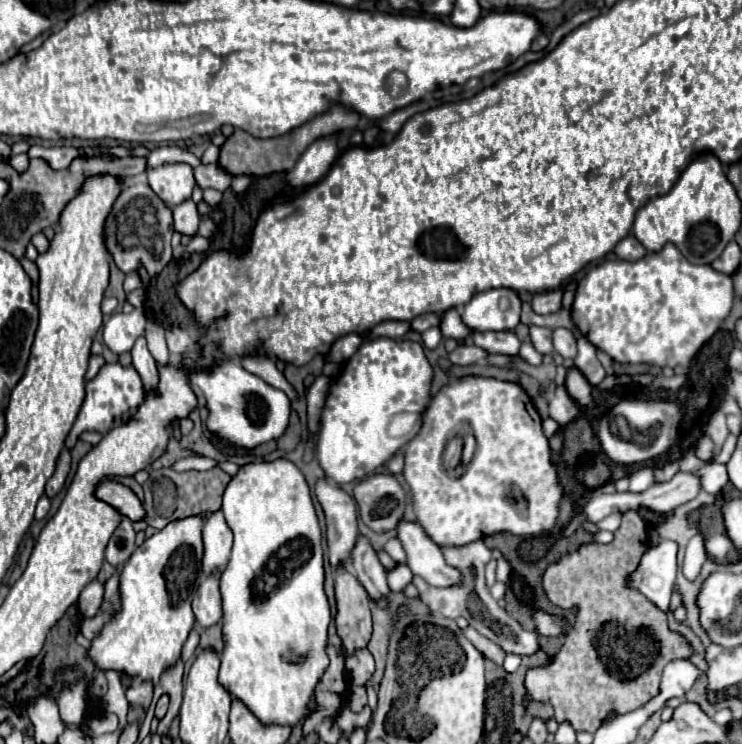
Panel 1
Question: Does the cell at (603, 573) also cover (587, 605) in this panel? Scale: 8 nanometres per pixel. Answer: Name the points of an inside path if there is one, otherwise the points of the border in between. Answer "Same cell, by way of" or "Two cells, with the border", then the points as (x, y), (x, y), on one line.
Same cell, by way of (592, 590)

